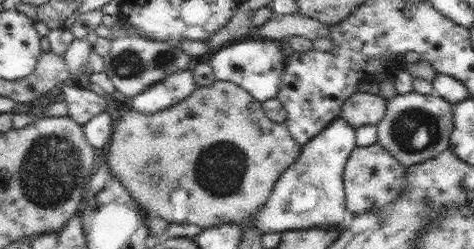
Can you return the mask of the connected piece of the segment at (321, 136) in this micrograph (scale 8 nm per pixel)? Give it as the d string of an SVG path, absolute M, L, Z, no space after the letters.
M342 117L335 118L302 146L299 158L279 176L269 200L255 214L255 227L262 233L311 228L333 228L342 233L346 210L343 173L356 146L356 129Z

